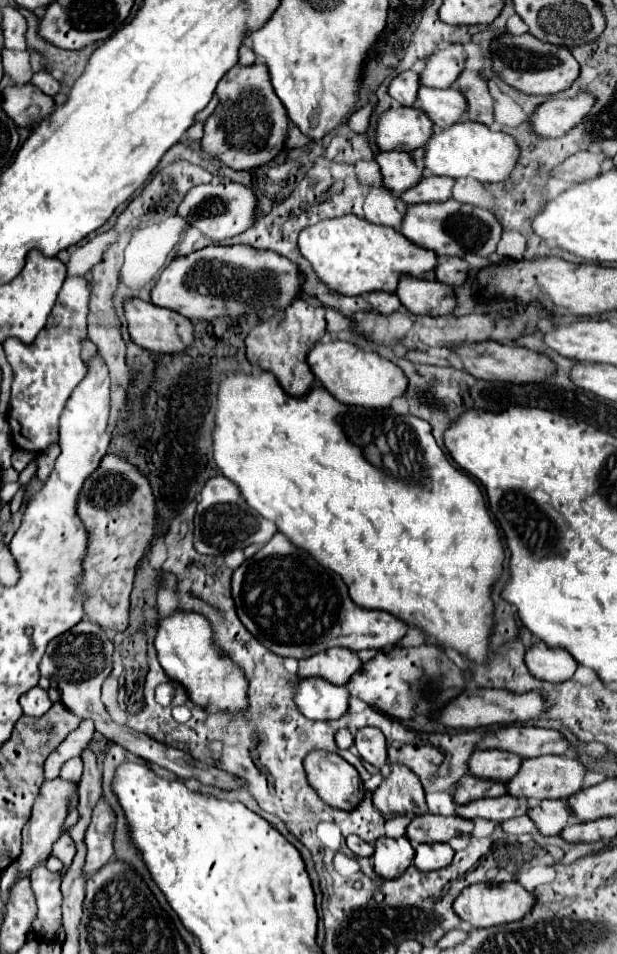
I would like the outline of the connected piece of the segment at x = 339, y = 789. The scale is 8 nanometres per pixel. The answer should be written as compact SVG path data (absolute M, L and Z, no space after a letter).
M311 752L305 758L305 774L319 798L337 810L355 810L363 800L365 786L359 772L339 754Z

